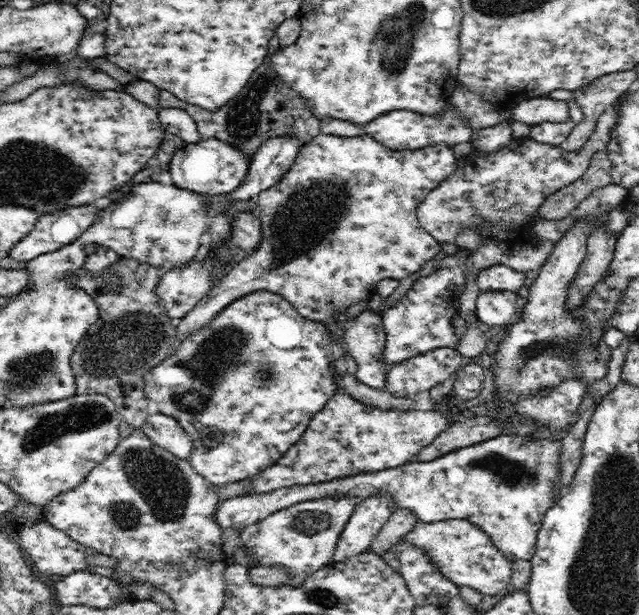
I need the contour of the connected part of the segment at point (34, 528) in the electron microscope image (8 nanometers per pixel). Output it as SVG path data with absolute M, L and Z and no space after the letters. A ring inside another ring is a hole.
M43 519L35 524L22 524L16 532L16 537L20 547L32 559L34 567L44 575L49 575L53 578L68 576L87 569L86 559L97 555L96 551L73 541L67 533L55 529Z

